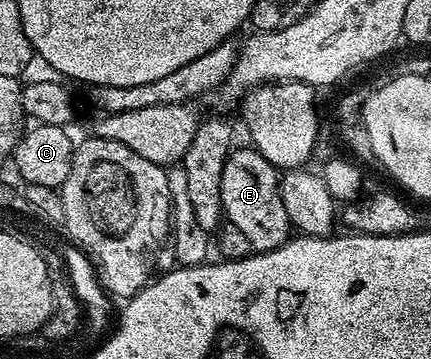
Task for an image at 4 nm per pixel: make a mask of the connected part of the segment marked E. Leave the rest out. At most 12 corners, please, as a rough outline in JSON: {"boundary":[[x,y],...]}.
{"boundary":[[234,148],[220,181],[225,221],[255,251],[291,237],[279,171]]}

